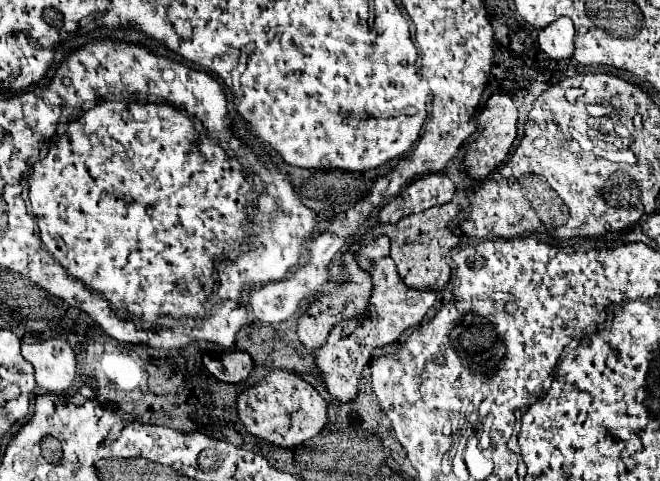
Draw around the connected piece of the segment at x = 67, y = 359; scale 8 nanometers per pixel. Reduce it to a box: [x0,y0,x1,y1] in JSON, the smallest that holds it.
[22,337,76,393]

